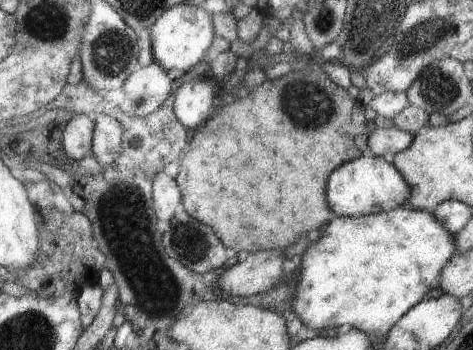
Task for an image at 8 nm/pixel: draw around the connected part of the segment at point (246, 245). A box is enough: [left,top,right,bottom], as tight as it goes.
[177,59,368,251]

